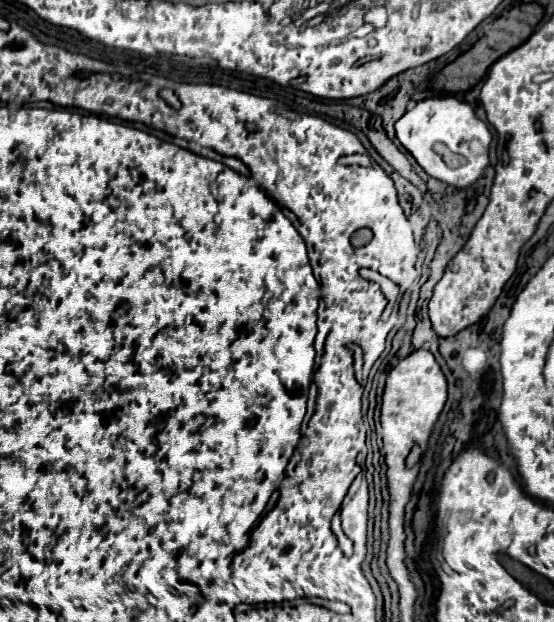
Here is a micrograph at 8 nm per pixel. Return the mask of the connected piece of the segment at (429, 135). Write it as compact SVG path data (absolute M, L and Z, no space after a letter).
M454 96L426 98L416 102L396 122L396 138L416 158L428 176L448 186L456 186L458 190L468 188L472 182L482 178L486 166L490 164L488 148L492 142L492 132L482 120L476 118L470 104Z

